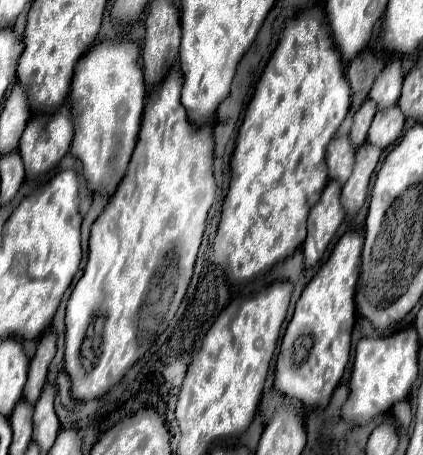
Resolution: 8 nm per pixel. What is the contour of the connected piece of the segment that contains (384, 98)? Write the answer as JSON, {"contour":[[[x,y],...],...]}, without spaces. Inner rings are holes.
{"contour":[[[393,59],[383,73],[377,77],[369,99],[377,105],[379,111],[389,109],[393,105],[397,105],[399,95],[401,95],[401,83],[403,83],[403,71],[401,71],[401,61]]]}

